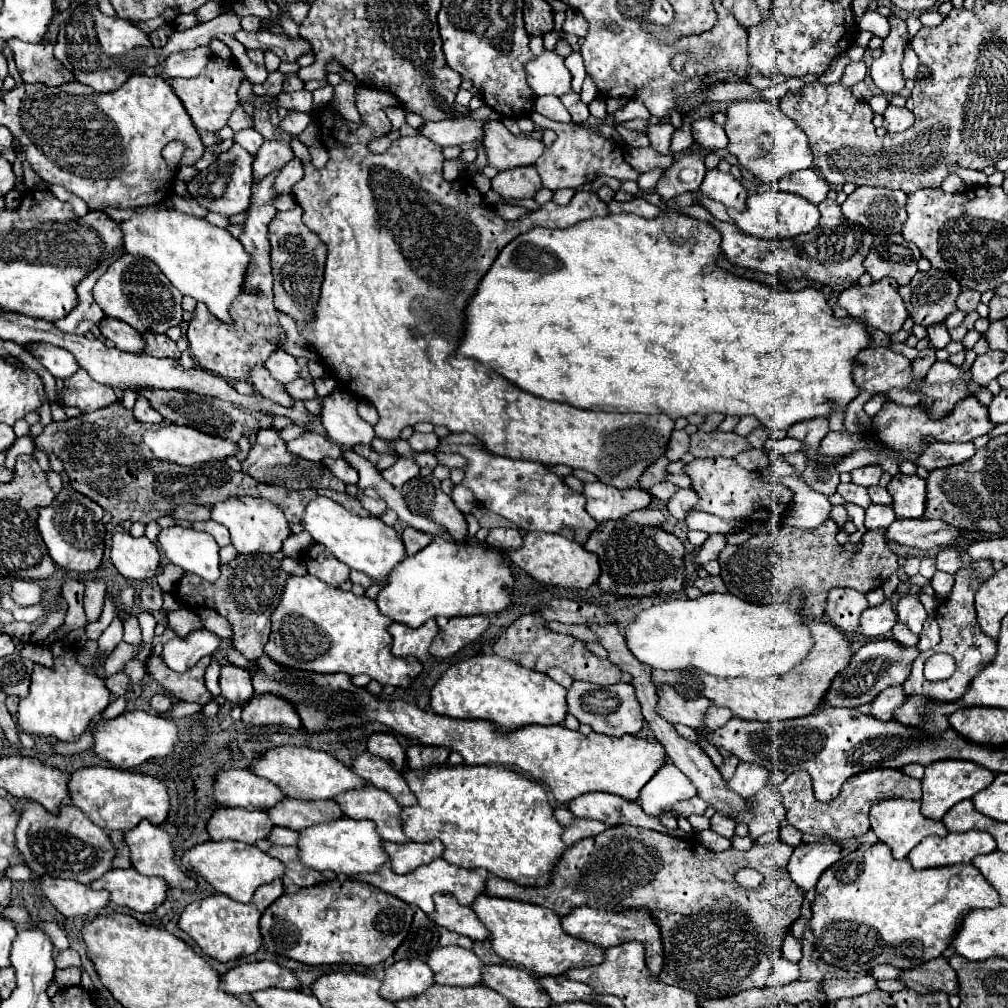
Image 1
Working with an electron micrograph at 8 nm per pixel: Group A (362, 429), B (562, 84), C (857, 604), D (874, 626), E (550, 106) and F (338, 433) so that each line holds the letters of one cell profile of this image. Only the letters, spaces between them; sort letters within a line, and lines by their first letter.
A F
B
C
D
E

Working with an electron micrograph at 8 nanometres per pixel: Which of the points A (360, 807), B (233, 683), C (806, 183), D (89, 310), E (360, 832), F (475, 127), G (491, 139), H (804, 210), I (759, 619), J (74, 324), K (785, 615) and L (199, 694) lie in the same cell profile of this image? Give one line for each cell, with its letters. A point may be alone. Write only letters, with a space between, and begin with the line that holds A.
A
B
C
D J
E
F
G
H
I K
L

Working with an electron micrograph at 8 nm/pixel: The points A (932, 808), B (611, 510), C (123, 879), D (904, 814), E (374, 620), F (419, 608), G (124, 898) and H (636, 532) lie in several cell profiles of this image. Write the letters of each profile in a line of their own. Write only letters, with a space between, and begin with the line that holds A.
A
B
C G
D
E
F
H

